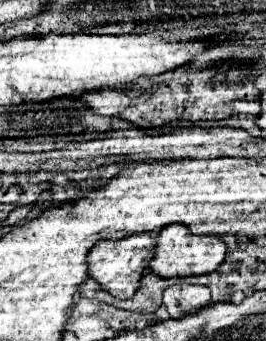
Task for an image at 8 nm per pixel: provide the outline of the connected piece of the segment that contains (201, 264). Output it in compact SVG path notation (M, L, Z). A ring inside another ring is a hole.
M174 223L158 233L154 245L154 259L150 261L150 271L160 277L186 277L186 275L212 273L224 261L224 255L226 255L226 245L216 235L190 235L186 227Z

